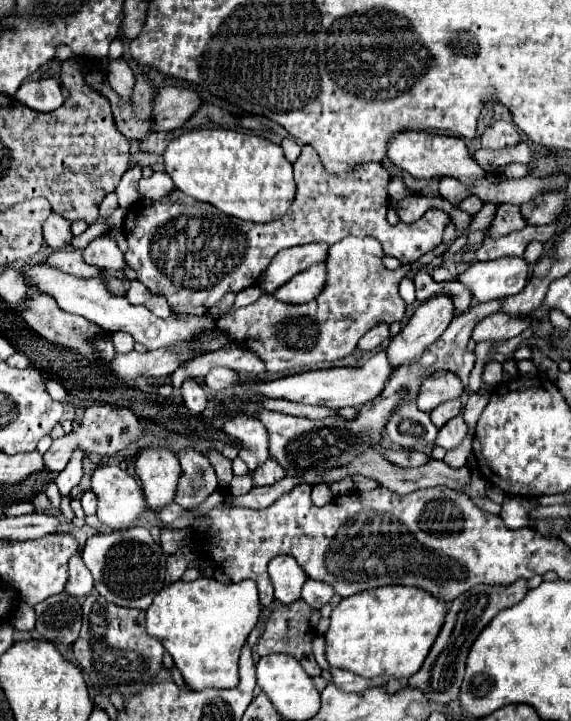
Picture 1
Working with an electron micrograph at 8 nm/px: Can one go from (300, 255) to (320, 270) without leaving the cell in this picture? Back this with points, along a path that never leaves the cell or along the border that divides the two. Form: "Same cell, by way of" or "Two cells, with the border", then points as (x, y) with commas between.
Two cells, with the border (272, 295), (275, 290), (284, 286), (285, 282), (288, 282), (293, 276), (309, 269), (312, 265), (326, 262)

